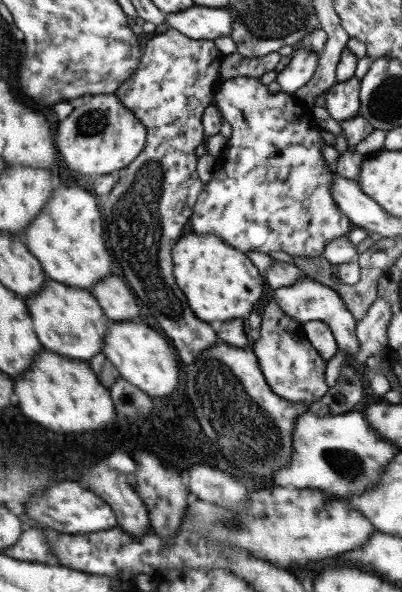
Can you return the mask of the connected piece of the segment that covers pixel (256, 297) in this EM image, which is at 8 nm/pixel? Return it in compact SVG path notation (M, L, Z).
M188 230L176 243L174 261L176 261L176 279L178 285L188 295L196 315L212 325L239 320L248 317L264 297L264 278L258 267L252 265L252 259L242 251L227 245L223 238L215 234L190 235Z

